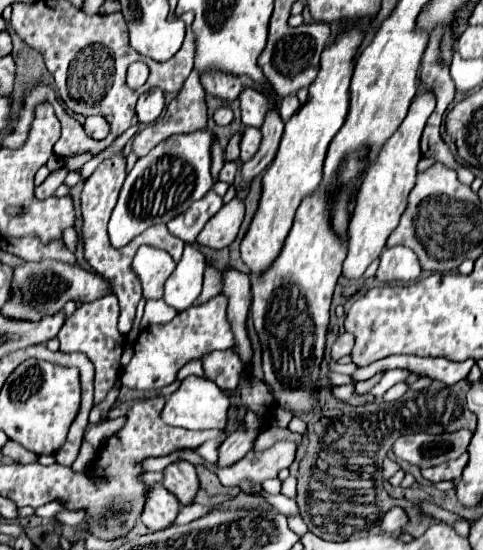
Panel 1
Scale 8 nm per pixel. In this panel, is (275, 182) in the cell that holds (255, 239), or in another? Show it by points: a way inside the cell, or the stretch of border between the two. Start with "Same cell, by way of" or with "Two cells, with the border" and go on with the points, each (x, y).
Same cell, by way of (262, 232)

